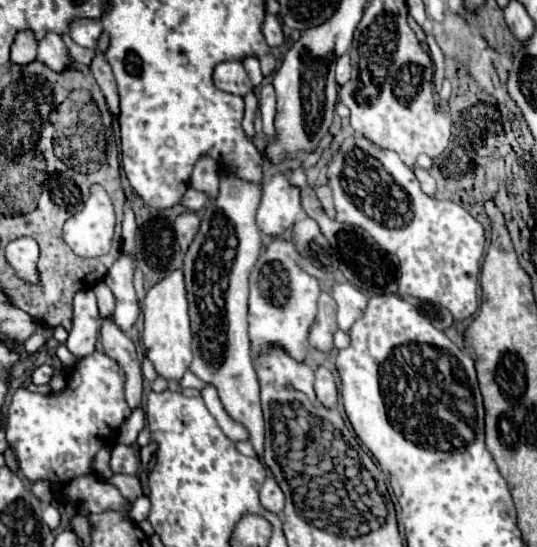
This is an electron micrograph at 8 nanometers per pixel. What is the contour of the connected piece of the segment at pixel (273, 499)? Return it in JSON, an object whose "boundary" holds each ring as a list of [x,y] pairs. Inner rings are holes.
{"boundary":[[[268,476],[264,480],[262,490],[260,490],[260,502],[264,508],[268,508],[274,514],[278,514],[284,508],[284,494],[282,494],[280,486],[276,484],[274,476]]]}

